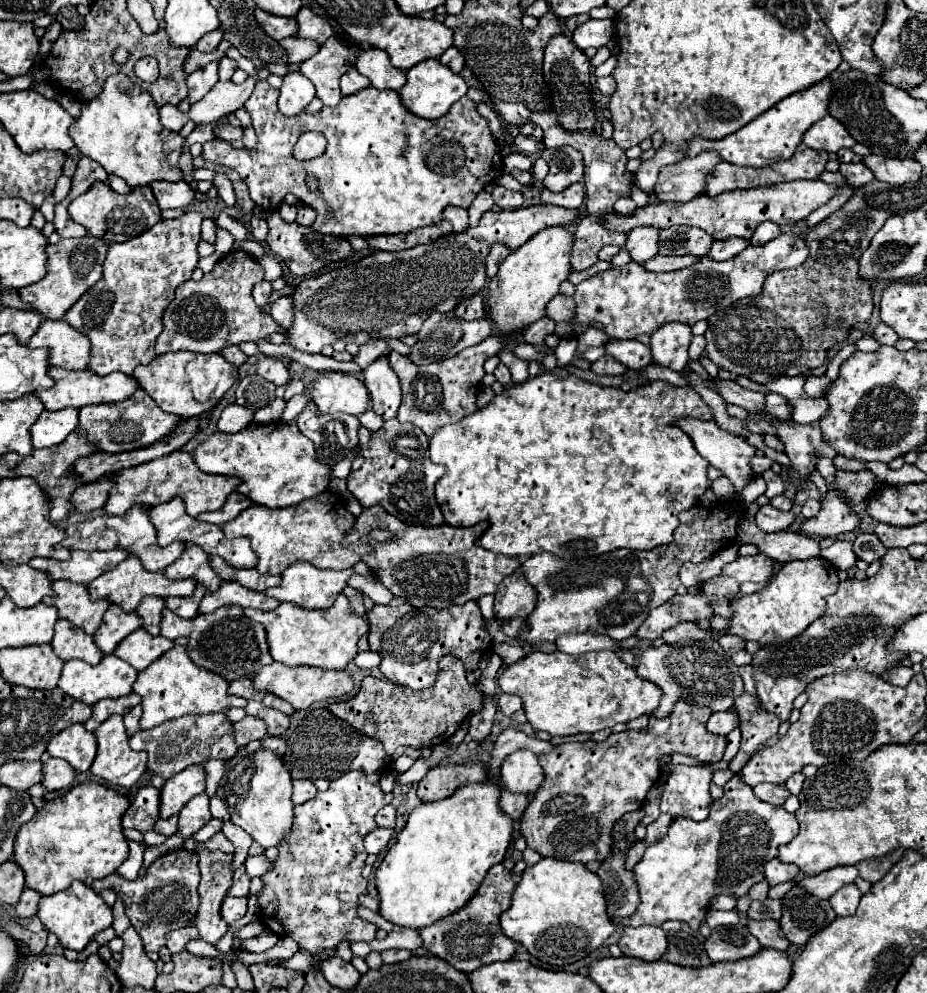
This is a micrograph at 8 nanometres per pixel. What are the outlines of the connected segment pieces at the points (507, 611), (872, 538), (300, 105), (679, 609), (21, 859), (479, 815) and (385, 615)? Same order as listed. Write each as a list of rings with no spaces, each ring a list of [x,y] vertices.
[[[516,570],[508,578],[504,578],[494,596],[496,596],[494,602],[496,620],[526,618],[536,608],[536,590],[528,584],[522,570]]]
[[[864,532],[864,534],[858,534],[858,538],[854,540],[854,554],[860,558],[860,560],[866,560],[868,564],[880,560],[884,554],[886,554],[886,548],[884,544],[878,540],[876,534],[870,534],[870,532]]]
[[[290,72],[288,76],[284,76],[284,82],[280,86],[278,110],[284,116],[298,116],[314,96],[314,84],[300,72]]]
[[[698,592],[694,596],[676,594],[666,604],[650,610],[648,618],[642,622],[636,636],[640,636],[642,640],[656,640],[656,638],[662,638],[662,634],[666,630],[670,630],[672,626],[676,626],[678,622],[686,622],[686,620],[698,622],[698,620],[710,618],[710,616],[712,616],[712,608],[706,602],[706,596],[702,592]]]
[[[84,782],[64,796],[46,802],[36,816],[20,828],[14,844],[14,862],[26,874],[26,886],[42,896],[66,890],[74,880],[92,882],[104,878],[128,858],[128,842],[122,834],[122,814],[128,798],[96,782]]]
[[[492,780],[460,786],[452,796],[416,806],[396,844],[376,872],[380,914],[408,928],[424,928],[456,912],[472,898],[494,864],[504,860],[514,820],[500,808],[500,786]]]
[[[404,602],[400,608],[392,604],[374,606],[368,612],[368,622],[370,650],[382,656],[382,662],[378,666],[380,674],[386,680],[408,686],[412,690],[422,690],[434,684],[438,662],[446,654],[460,658],[466,664],[468,682],[476,684],[480,678],[478,662],[492,648],[492,638],[484,628],[478,602],[468,602],[464,606],[452,606],[446,610],[414,608],[408,602]]]

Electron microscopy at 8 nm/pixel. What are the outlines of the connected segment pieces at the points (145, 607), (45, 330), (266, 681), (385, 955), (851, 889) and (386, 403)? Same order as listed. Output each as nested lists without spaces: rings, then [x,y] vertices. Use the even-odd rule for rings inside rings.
[[[150,596],[150,598],[144,598],[140,604],[138,604],[138,608],[136,608],[136,612],[142,616],[142,620],[144,620],[144,628],[152,634],[152,636],[156,636],[156,634],[160,634],[160,616],[162,616],[162,610],[164,610],[164,598],[160,598],[160,596]]]
[[[44,320],[28,342],[30,348],[50,348],[50,364],[66,370],[84,370],[90,360],[90,344],[82,332],[68,326],[66,320]]]
[[[272,662],[270,666],[264,666],[262,672],[252,680],[256,690],[272,692],[286,702],[290,702],[296,710],[308,708],[314,702],[322,702],[328,698],[340,698],[346,696],[354,690],[354,682],[346,670],[322,670],[322,668],[308,668],[308,666],[298,666],[298,668],[286,668],[286,664]]]
[[[384,950],[382,952],[382,960],[384,964],[396,964],[396,962],[404,962],[412,956],[410,950]]]
[[[846,884],[844,888],[840,888],[832,898],[830,898],[830,904],[834,908],[834,912],[838,916],[852,916],[858,908],[858,902],[860,902],[860,890],[856,884]]]
[[[388,358],[376,360],[362,374],[364,374],[364,384],[370,392],[372,410],[380,414],[384,420],[396,418],[402,390],[396,372],[392,372],[392,368],[388,366]]]

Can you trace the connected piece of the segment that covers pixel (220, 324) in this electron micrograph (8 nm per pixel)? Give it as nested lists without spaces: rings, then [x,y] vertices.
[[[232,250],[222,256],[214,264],[214,270],[204,274],[202,280],[186,280],[184,286],[176,290],[172,304],[168,304],[164,310],[164,330],[156,340],[156,354],[176,350],[210,354],[248,340],[268,340],[274,332],[286,336],[288,332],[278,328],[272,316],[258,308],[252,298],[252,286],[260,280],[264,280],[262,266],[252,254],[244,250]]]

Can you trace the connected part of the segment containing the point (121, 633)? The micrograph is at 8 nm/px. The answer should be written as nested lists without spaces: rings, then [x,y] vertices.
[[[112,604],[102,618],[102,624],[94,634],[94,640],[104,654],[112,654],[116,646],[138,628],[140,628],[140,616],[136,616],[136,612],[124,612],[120,610],[120,606]]]

